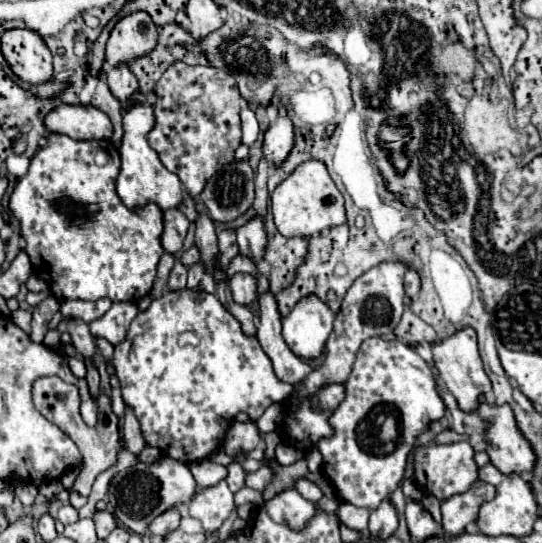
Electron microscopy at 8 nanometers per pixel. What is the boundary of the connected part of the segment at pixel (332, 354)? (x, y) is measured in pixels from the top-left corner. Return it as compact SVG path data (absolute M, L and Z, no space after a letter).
M386 261L380 263L376 267L372 267L370 271L366 271L364 275L360 275L354 285L348 289L344 301L342 301L342 309L334 321L334 331L332 337L328 337L326 343L326 361L322 367L314 369L302 383L300 395L312 395L314 391L318 391L318 387L326 385L326 383L344 383L350 375L354 357L362 345L362 341L366 341L368 337L378 337L378 335L386 335L390 331L394 331L394 327L398 325L402 311L404 311L404 273L406 273L406 263L402 261Z

